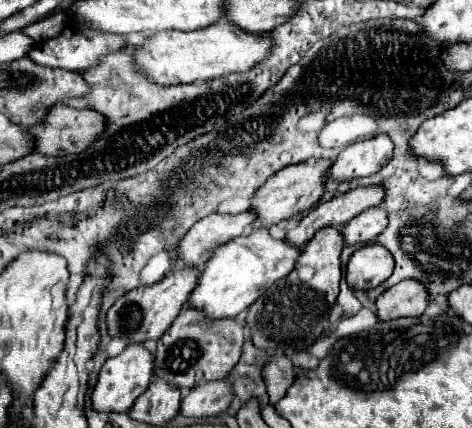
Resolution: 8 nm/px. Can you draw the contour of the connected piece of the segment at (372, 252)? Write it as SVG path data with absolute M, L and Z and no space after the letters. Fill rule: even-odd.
M367 244L349 258L345 280L353 290L371 290L391 276L393 266L395 262L387 248Z

